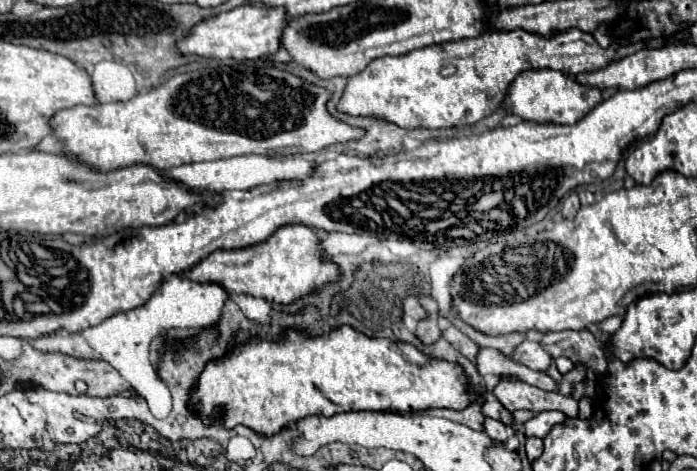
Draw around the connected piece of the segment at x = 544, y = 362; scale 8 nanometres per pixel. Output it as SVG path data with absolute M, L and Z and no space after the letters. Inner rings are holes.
M522 341L520 345L514 347L514 351L510 353L510 357L514 357L514 361L518 361L520 365L526 365L530 369L536 369L536 371L544 371L548 369L552 357L542 349L540 343L536 341Z

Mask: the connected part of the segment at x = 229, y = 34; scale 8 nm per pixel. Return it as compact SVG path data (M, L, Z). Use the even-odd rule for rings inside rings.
M242 5L238 9L232 9L228 13L220 13L214 15L210 19L200 21L188 37L178 41L178 51L184 55L196 53L196 55L204 55L204 57L214 57L214 59L258 59L258 57L266 57L266 55L274 55L280 51L282 45L278 45L278 41L282 39L282 25L286 25L288 17L286 13L282 13L282 9L262 9L262 5Z

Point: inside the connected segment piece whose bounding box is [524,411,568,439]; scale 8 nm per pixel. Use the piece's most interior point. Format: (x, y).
(538, 427)

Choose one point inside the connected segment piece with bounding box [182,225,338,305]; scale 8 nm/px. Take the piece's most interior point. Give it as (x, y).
(289, 264)

